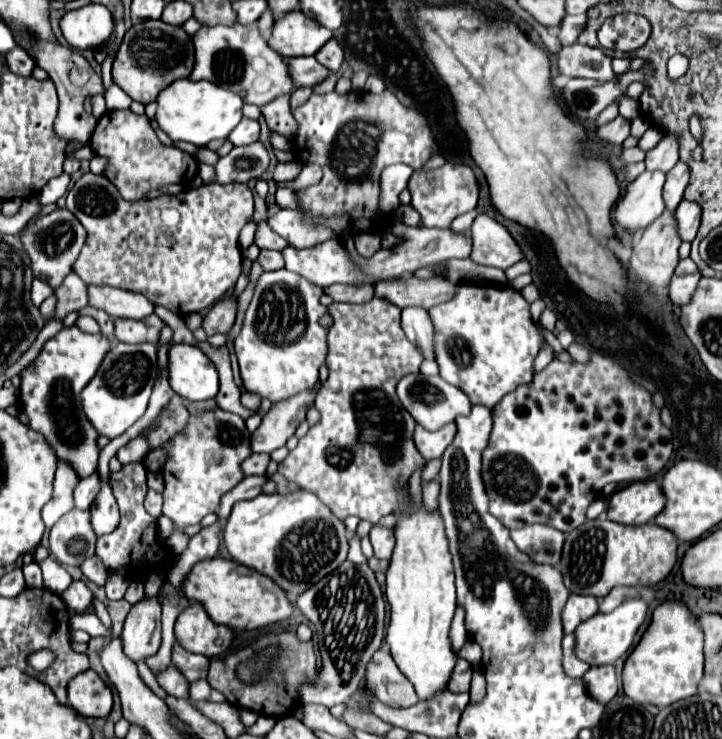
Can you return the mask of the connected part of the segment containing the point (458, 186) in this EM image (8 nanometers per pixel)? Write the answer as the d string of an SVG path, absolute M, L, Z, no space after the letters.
M445 163L443 167L431 171L423 169L415 171L409 179L407 189L411 191L411 205L421 213L423 227L437 227L437 229L449 228L457 215L475 209L479 199L479 185L473 169L457 163Z

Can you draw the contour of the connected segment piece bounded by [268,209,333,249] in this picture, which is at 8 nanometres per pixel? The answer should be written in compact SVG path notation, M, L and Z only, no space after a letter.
M281 209L268 219L268 224L277 235L285 237L296 248L307 248L331 239L333 235L323 229L309 229L301 223L301 215L295 215L295 211Z

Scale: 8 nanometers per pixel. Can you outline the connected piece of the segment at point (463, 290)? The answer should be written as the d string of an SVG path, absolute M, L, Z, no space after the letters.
M459 285L451 301L429 309L435 325L435 353L441 377L465 391L471 403L493 409L503 395L533 379L533 359L541 337L529 313L529 303L513 287Z

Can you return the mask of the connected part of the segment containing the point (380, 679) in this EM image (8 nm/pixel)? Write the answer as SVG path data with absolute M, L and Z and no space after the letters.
M379 649L373 655L367 667L367 681L373 687L375 697L389 707L405 709L419 701L409 679L399 671L399 667L395 667L387 649Z

